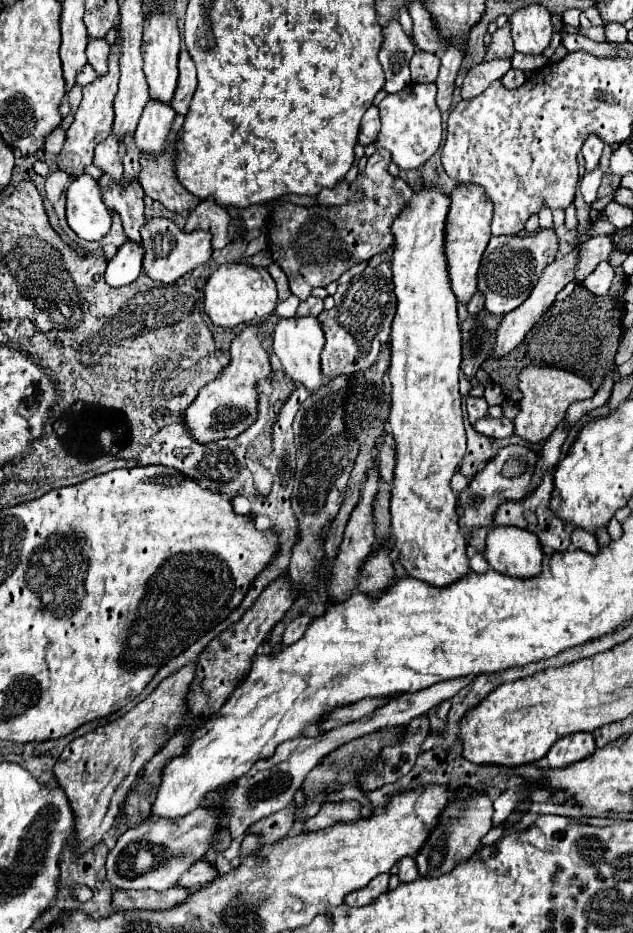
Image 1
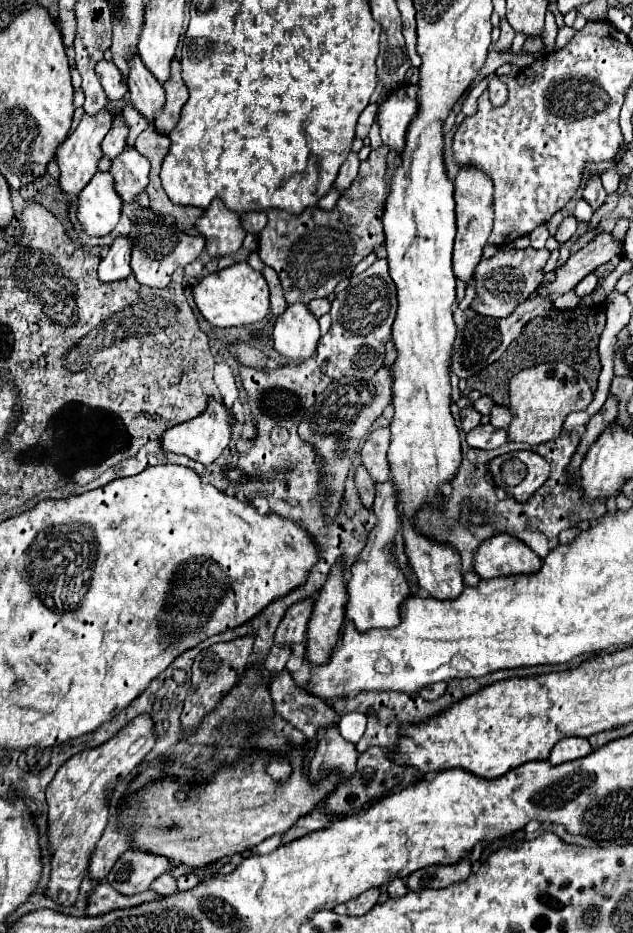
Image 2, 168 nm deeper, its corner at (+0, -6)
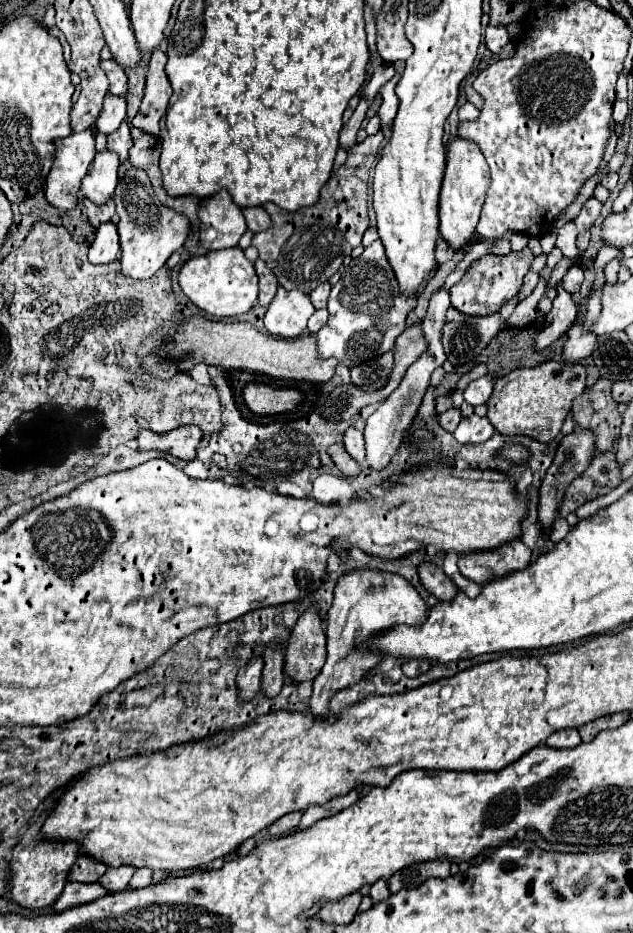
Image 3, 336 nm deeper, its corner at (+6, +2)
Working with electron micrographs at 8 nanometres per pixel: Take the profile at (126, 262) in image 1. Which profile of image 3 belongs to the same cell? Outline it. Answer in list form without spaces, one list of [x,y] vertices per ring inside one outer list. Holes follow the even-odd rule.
[[[103,223],[97,233],[95,239],[89,247],[89,261],[95,265],[103,265],[103,263],[111,263],[119,259],[119,237],[117,237],[117,227],[115,223]]]

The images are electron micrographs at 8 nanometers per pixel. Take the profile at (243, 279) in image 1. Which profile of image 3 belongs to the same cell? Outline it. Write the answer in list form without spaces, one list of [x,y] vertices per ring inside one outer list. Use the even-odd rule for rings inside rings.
[[[229,247],[221,251],[209,251],[199,257],[191,257],[179,271],[181,291],[205,313],[215,317],[235,317],[247,313],[257,303],[257,273],[253,263],[245,257],[241,247]]]

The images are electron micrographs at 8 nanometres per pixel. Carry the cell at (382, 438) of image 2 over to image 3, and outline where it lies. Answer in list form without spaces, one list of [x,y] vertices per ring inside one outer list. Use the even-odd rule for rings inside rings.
[[[355,419],[355,421],[351,423],[351,427],[345,431],[345,437],[343,437],[343,445],[345,445],[347,453],[349,453],[361,467],[365,467],[363,429],[365,429],[365,421],[363,421],[363,419]]]

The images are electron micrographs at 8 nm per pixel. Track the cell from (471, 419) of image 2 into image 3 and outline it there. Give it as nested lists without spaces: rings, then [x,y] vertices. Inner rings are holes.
[[[449,409],[449,411],[441,413],[441,415],[437,417],[437,421],[439,421],[439,425],[441,425],[445,431],[453,433],[453,431],[457,429],[459,421],[461,421],[461,413],[459,413],[459,409]]]

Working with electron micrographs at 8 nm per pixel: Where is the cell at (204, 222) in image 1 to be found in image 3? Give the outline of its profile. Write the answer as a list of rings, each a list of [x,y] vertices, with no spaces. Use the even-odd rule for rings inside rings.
[[[221,189],[217,195],[201,201],[199,219],[201,219],[201,243],[205,249],[235,247],[241,235],[247,231],[241,207],[235,205],[227,189]],[[207,231],[215,231],[211,239],[207,237]]]

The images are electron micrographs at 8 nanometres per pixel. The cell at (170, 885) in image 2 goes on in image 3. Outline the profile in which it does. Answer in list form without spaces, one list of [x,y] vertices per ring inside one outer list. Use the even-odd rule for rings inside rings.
[[[137,869],[137,873],[133,875],[133,879],[129,881],[129,889],[141,889],[141,887],[149,887],[151,885],[151,869]]]

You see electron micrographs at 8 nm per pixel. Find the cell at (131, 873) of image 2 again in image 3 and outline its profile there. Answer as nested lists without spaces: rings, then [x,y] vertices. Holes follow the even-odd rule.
[[[117,867],[117,869],[107,869],[105,875],[97,881],[101,887],[105,887],[109,893],[115,893],[115,891],[123,891],[127,889],[127,883],[129,879],[133,877],[135,869],[133,867]]]

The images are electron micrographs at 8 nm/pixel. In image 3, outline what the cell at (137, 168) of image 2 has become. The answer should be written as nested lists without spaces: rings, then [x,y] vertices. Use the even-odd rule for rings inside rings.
[[[123,121],[117,131],[113,131],[113,133],[107,135],[107,147],[109,147],[111,151],[115,151],[115,153],[121,157],[121,161],[129,157],[131,145],[133,145],[133,139],[131,139],[129,123],[127,123],[127,121]]]

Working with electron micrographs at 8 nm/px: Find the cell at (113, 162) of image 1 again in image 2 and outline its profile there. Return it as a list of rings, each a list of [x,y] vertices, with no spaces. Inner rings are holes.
[[[123,125],[123,127],[113,127],[113,129],[107,133],[107,137],[105,137],[103,143],[101,143],[105,157],[115,159],[117,155],[123,153],[123,149],[125,149],[125,139],[127,139],[127,131],[129,131],[129,129]]]

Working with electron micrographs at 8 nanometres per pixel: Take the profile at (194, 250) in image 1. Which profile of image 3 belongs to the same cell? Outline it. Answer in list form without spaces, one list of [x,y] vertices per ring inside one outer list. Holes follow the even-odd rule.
[[[129,167],[117,183],[113,193],[113,201],[117,205],[117,231],[121,243],[121,271],[131,279],[147,279],[157,273],[159,267],[165,265],[171,253],[175,253],[187,239],[189,219],[165,205],[153,193],[151,181],[145,169]]]

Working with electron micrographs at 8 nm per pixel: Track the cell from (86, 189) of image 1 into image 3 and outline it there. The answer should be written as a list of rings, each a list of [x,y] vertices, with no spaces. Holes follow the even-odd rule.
[[[109,149],[97,151],[93,163],[89,165],[87,175],[81,181],[81,193],[89,197],[93,203],[103,205],[107,199],[113,197],[113,191],[117,187],[117,167],[117,153]]]

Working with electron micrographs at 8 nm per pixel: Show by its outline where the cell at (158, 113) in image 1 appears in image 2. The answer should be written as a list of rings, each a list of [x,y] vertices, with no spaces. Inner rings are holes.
[[[139,57],[135,59],[135,65],[131,65],[131,81],[129,81],[129,103],[149,121],[155,121],[155,115],[163,111],[165,105],[165,91],[161,85],[157,85],[155,77],[143,69],[143,63]]]

